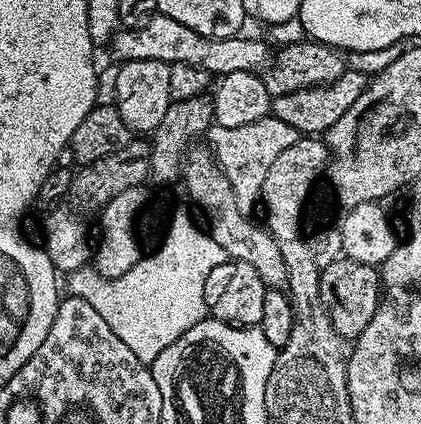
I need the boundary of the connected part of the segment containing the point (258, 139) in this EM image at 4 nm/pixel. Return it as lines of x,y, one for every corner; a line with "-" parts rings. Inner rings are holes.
273,115
256,123
244,123
244,127
211,125
208,145
213,150
223,173
228,177
244,210
250,211
254,204
256,206
259,204
263,194
262,188
268,179
268,171
272,171
272,163
276,163
279,155
283,151
288,151
288,147
292,147
292,143
296,143
299,136
292,127
288,127
288,123
276,119

